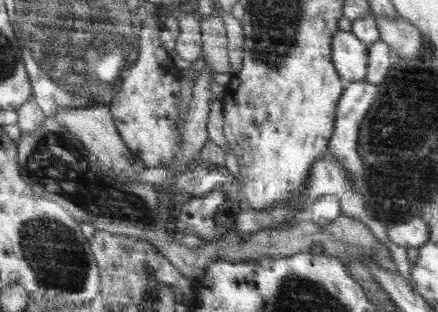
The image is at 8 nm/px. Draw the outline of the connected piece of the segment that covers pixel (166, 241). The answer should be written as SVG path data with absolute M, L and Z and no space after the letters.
M49 117L37 131L23 131L19 139L19 163L21 163L21 177L31 185L35 195L49 197L53 203L57 203L67 215L71 215L79 223L91 223L95 231L105 231L111 235L121 237L133 237L137 241L153 245L175 271L189 279L191 283L197 283L205 269L213 261L229 261L229 263L241 263L251 261L259 257L303 257L309 253L311 245L319 243L323 247L323 253L329 257L337 257L339 261L349 261L351 265L377 265L385 269L387 273L397 273L397 267L393 265L391 251L387 251L385 245L381 245L371 231L355 217L337 217L331 225L325 229L319 229L315 223L299 221L291 227L281 229L265 229L257 231L243 241L237 235L225 235L221 241L215 243L203 243L197 249L185 247L181 241L173 239L169 217L159 213L159 189L155 189L149 183L133 185L127 177L127 185L109 183L113 181L113 175L107 173L101 165L97 165L95 157L89 155L89 151L83 149L83 145L67 131L55 117Z

